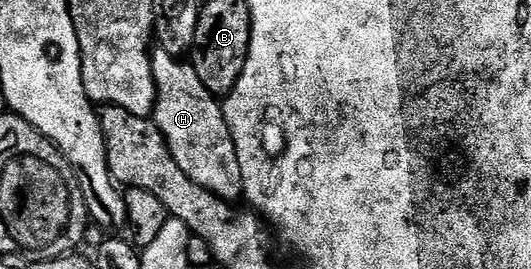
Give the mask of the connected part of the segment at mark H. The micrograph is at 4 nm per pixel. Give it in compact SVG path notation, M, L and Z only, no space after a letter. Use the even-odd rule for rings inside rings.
M156 48L151 54L151 66L155 80L153 120L167 140L173 159L177 159L177 167L193 183L201 183L201 187L213 191L213 195L238 202L243 197L241 163L237 163L237 147L233 135L229 135L220 98L206 89L190 63L169 55L169 51Z

